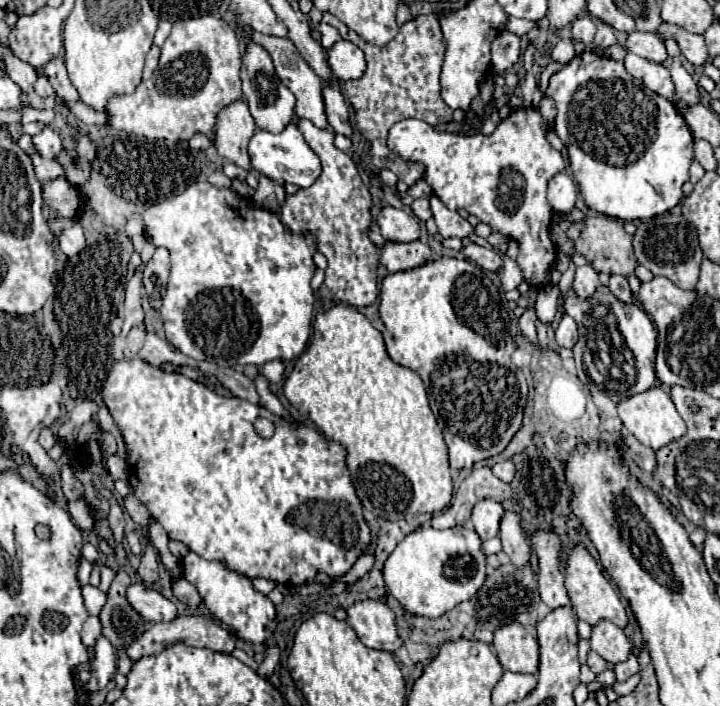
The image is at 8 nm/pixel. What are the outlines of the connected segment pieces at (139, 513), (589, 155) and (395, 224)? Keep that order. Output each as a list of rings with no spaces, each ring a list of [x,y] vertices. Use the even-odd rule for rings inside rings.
[[[130,493],[124,497],[124,509],[130,513],[130,517],[134,519],[134,523],[140,523],[142,527],[148,529],[148,521],[150,521],[150,513],[148,509]]]
[[[592,51],[578,53],[550,77],[546,97],[556,103],[558,113],[554,119],[554,131],[568,149],[574,179],[580,185],[584,203],[592,211],[620,221],[632,221],[656,217],[680,203],[684,197],[682,185],[688,181],[688,169],[694,159],[692,133],[674,103],[652,93],[648,87],[640,85],[640,81],[632,81],[622,61],[600,57]]]
[[[390,205],[382,207],[382,211],[376,217],[376,223],[386,241],[408,243],[408,241],[420,239],[420,227],[416,217],[404,213],[402,209],[396,209]]]

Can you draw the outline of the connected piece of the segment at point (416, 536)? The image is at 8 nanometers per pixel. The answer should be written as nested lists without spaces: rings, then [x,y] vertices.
[[[420,527],[406,535],[396,549],[390,553],[390,557],[384,563],[384,583],[392,597],[400,601],[406,615],[420,615],[420,617],[440,617],[446,611],[454,609],[458,603],[468,601],[476,591],[482,587],[486,579],[486,557],[480,551],[480,537],[466,527],[454,527],[454,529],[434,529],[434,527]]]

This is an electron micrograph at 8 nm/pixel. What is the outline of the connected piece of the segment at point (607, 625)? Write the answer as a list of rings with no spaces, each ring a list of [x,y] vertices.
[[[600,621],[600,625],[592,625],[590,645],[600,657],[610,663],[626,661],[632,651],[628,637],[618,625],[612,625],[612,621]]]

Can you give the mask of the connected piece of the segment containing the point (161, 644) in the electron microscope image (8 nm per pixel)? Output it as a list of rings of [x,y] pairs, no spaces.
[[[178,615],[174,621],[168,621],[168,623],[154,623],[142,637],[138,637],[128,649],[126,649],[126,655],[132,659],[132,661],[138,661],[146,655],[156,655],[156,653],[162,653],[166,647],[172,647],[176,643],[184,643],[184,645],[190,645],[190,647],[208,647],[212,651],[220,651],[220,653],[230,653],[234,649],[234,635],[232,631],[224,629],[224,625],[220,625],[216,619],[212,617],[206,617],[206,615]]]

